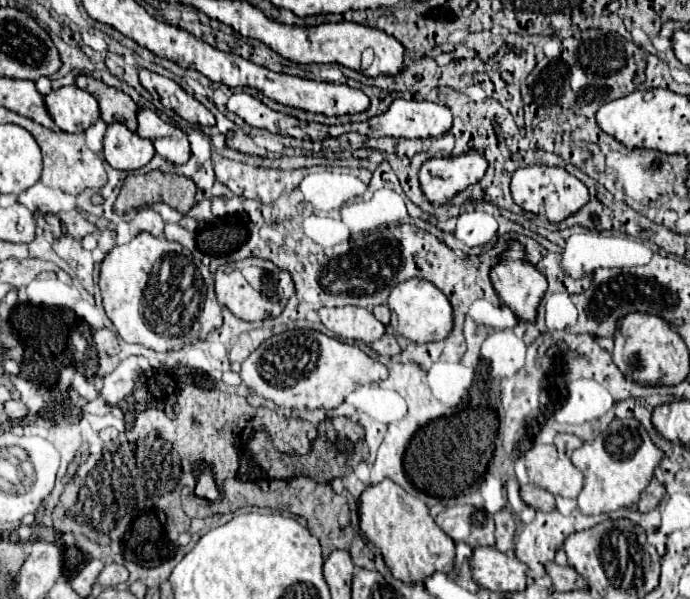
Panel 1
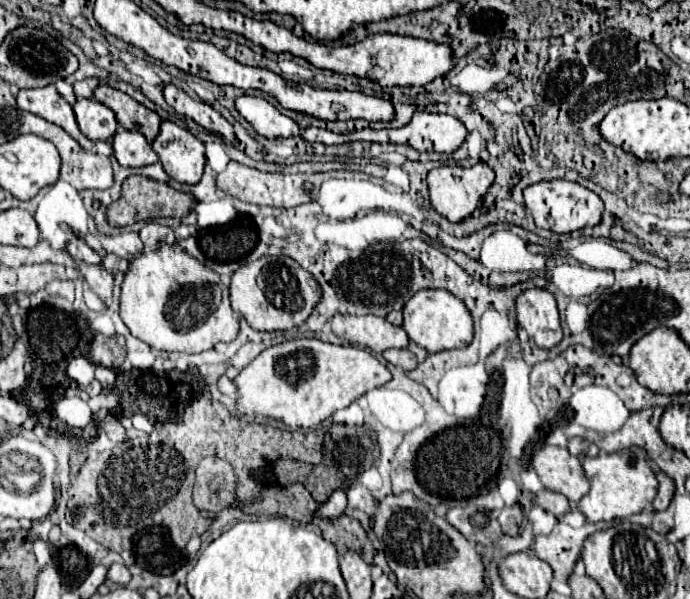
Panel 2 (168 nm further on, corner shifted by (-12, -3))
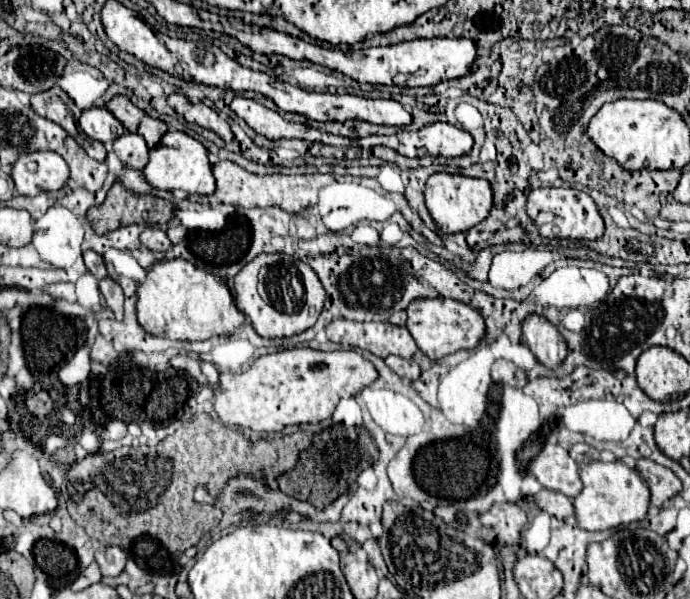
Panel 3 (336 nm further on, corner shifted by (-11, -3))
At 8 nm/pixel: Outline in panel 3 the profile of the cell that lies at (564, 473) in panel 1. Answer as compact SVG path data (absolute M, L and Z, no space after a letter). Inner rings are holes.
M547 442L543 450L531 460L529 470L541 482L542 490L555 490L569 498L575 498L583 490L577 462L559 444Z

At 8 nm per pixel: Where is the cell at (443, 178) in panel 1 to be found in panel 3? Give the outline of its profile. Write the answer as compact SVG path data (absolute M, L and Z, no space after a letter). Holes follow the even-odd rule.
M437 172L427 180L425 186L425 202L429 208L431 218L437 222L437 226L445 234L457 234L473 228L481 220L487 218L491 206L493 206L493 192L491 184L483 178L467 178L447 172Z

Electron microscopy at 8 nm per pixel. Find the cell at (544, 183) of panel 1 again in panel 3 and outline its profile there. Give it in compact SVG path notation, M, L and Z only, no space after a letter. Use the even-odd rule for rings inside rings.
M537 188L527 196L527 214L545 238L597 240L603 236L603 218L595 200L575 188Z

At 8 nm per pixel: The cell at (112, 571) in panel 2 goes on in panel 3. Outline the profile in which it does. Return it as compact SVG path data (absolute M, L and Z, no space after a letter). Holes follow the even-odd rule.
M105 546L95 554L95 560L97 560L103 576L119 576L125 568L127 554L117 546Z

